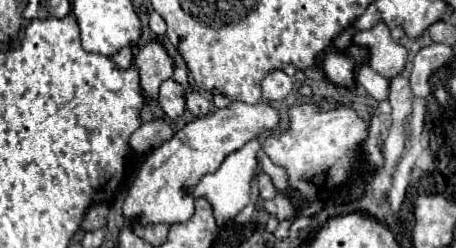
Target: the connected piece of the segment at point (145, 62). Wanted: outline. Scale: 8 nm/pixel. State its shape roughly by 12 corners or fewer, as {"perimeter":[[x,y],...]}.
{"perimeter":[[161,43],[139,49],[135,65],[141,91],[157,99],[159,85],[173,75]]}

